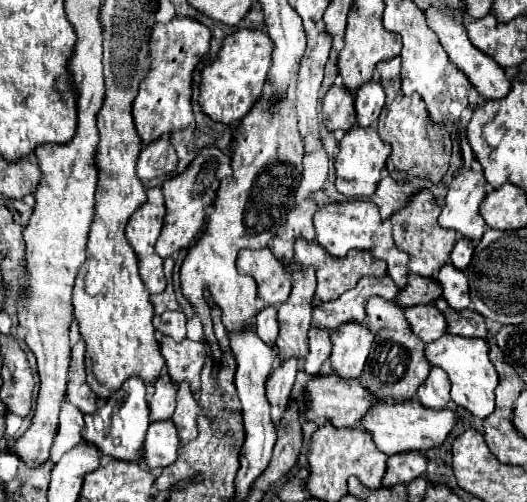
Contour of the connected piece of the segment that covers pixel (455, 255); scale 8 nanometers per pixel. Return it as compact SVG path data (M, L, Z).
M460 238L452 250L452 264L460 270L464 270L468 264L470 264L470 258L474 254L474 242L466 242L466 238Z

